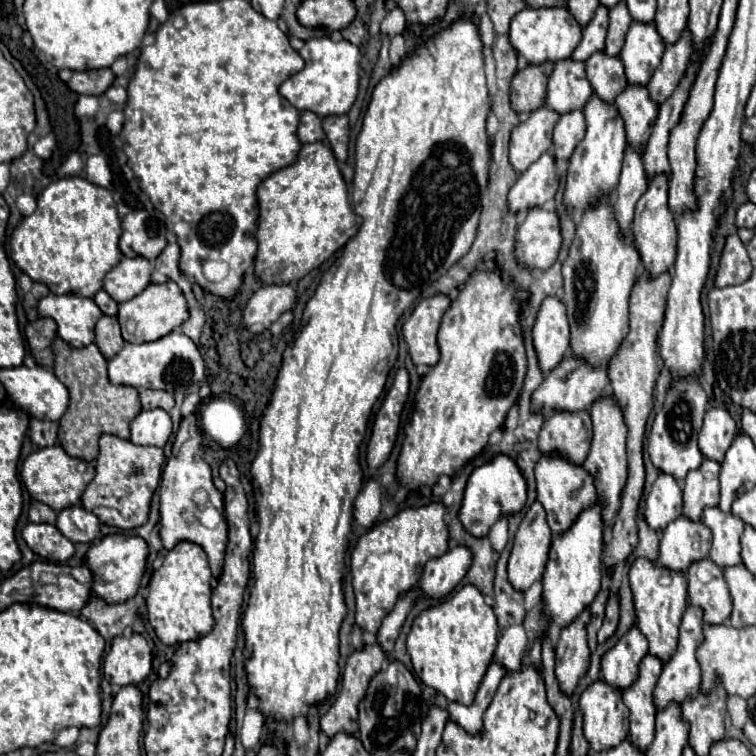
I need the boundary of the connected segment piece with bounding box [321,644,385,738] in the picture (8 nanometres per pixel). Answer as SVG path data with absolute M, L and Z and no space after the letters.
M375 644L375 646L363 646L363 650L355 650L355 652L347 658L345 672L343 672L343 684L341 684L343 688L341 688L341 694L337 696L337 700L333 702L333 706L329 708L329 712L321 718L321 732L323 732L327 738L333 738L333 736L339 734L339 732L345 732L345 734L357 734L357 732L359 732L357 706L359 706L361 698L365 696L371 678L381 670L383 660L385 660L385 654L383 654L383 650L379 650L377 644Z

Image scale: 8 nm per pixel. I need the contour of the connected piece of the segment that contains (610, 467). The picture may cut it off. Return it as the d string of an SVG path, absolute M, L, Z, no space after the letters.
M601 398L593 402L591 420L593 420L593 440L591 440L591 450L583 462L583 468L593 476L597 490L597 504L601 506L603 526L609 528L615 520L615 514L619 512L621 490L627 480L627 454L625 454L627 426L623 422L623 412L619 410L615 398Z

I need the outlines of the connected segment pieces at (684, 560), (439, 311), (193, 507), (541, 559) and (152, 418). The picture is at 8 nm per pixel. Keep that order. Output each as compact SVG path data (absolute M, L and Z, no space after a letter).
M681 514L673 520L661 538L659 564L669 570L687 570L691 562L707 558L711 550L711 530L703 520L689 520Z
M443 294L421 300L413 314L405 320L401 332L405 336L411 360L415 366L435 366L439 362L437 330L451 300Z
M189 414L179 424L179 432L173 442L173 454L167 460L167 464L163 468L163 476L161 476L161 490L159 490L161 540L163 540L165 550L171 550L181 540L203 546L205 554L209 556L211 572L215 578L219 578L221 568L223 568L223 556L225 556L225 532L227 532L225 528L227 526L225 526L225 522L221 522L215 528L205 528L200 522L200 515L203 510L213 509L219 510L223 514L223 494L213 486L211 468L201 456L201 442L203 442L203 436L201 436L201 428L197 424L197 416Z
M535 502L519 524L507 564L507 578L515 590L525 592L533 582L541 580L551 538L553 536L543 514L543 506Z
M143 410L131 422L131 442L163 448L171 436L171 416L165 410Z

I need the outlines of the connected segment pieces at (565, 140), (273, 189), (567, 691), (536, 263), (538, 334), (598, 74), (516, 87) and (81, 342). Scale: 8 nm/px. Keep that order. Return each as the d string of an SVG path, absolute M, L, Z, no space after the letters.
M581 110L563 114L555 124L553 132L553 158L555 162L569 160L575 146L583 140L585 134L585 116Z
M325 142L303 144L295 164L277 170L265 178L259 188L259 252L255 258L255 274L263 284L297 284L305 274L319 268L327 258L331 258L339 248L353 238L361 226L361 218L353 212L349 204L347 182L337 166L333 150Z
M585 610L571 626L561 630L561 638L555 650L555 676L559 688L565 696L571 696L579 686L579 680L585 676L589 668L589 648L587 648L587 632L585 624L589 618L589 610Z
M545 208L529 210L517 228L515 258L523 268L547 270L559 254L561 230L555 212Z
M557 298L543 300L533 324L533 346L543 374L551 372L569 350L569 322L563 302Z
M605 52L593 54L585 62L585 72L587 72L587 80L593 88L593 94L607 104L613 104L617 94L623 92L627 86L621 60L611 58Z
M553 62L527 66L515 74L511 82L511 108L517 114L531 114L541 108L547 94L547 80L553 72Z
M49 294L39 302L39 316L49 316L59 326L59 336L73 348L89 346L95 340L95 324L103 316L91 298L75 294Z

